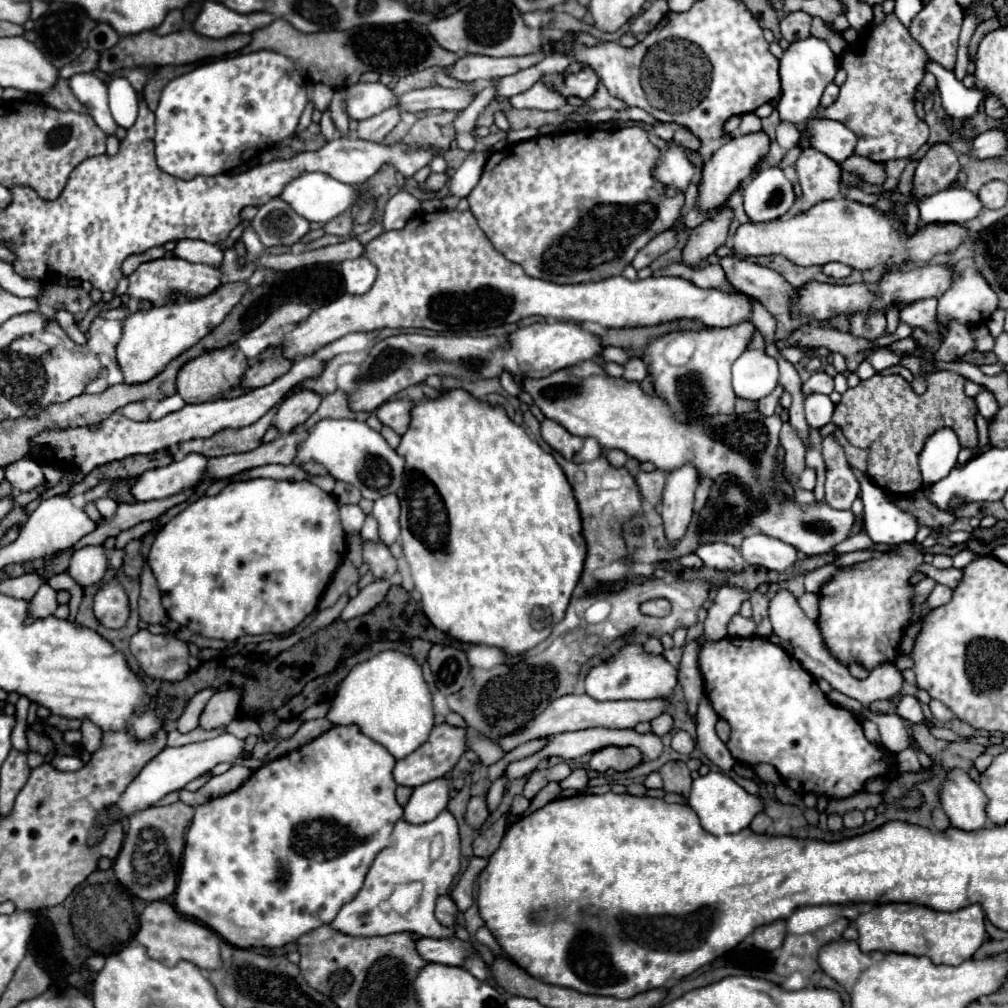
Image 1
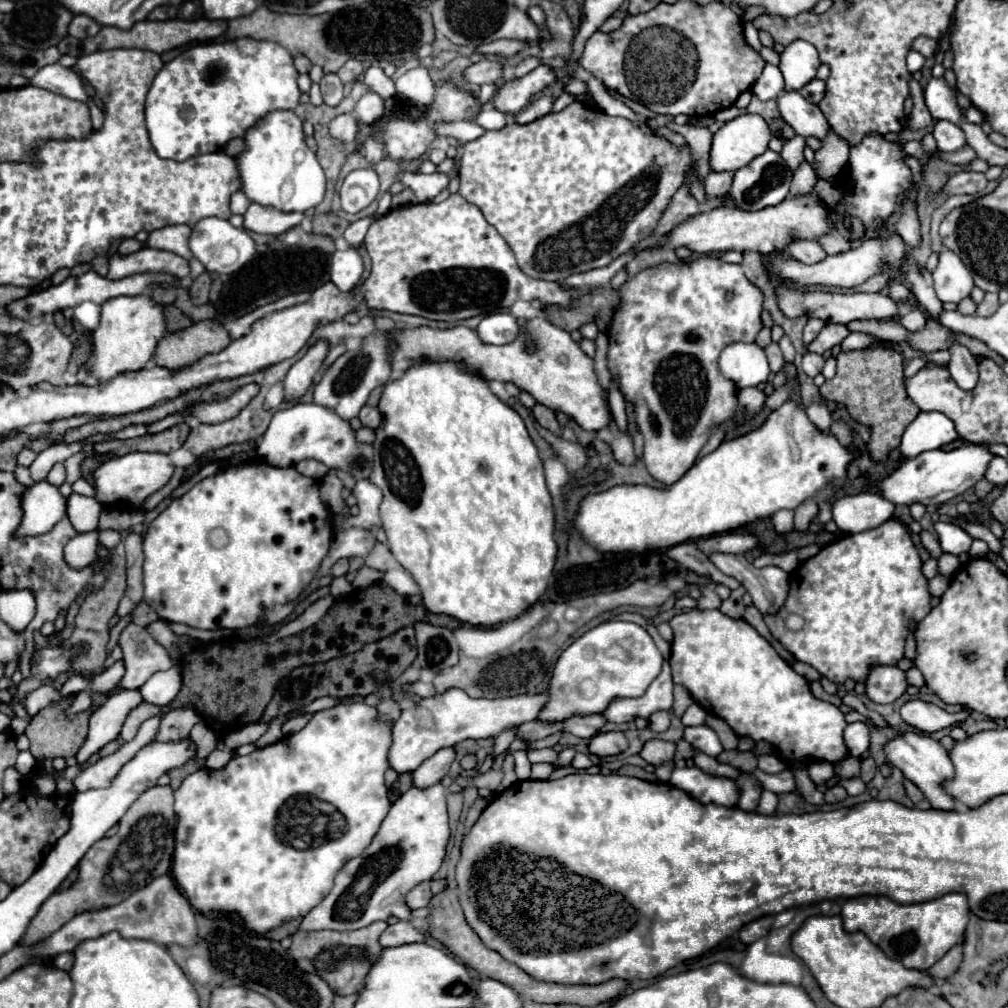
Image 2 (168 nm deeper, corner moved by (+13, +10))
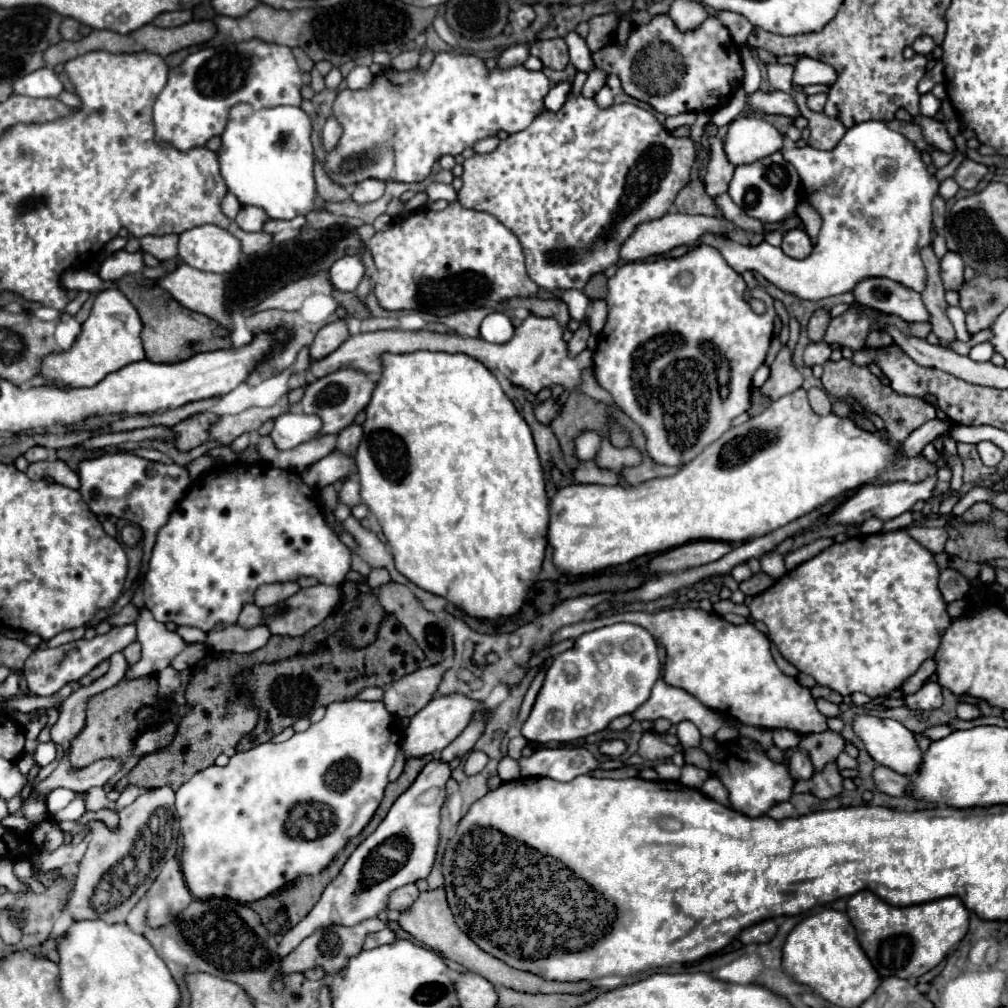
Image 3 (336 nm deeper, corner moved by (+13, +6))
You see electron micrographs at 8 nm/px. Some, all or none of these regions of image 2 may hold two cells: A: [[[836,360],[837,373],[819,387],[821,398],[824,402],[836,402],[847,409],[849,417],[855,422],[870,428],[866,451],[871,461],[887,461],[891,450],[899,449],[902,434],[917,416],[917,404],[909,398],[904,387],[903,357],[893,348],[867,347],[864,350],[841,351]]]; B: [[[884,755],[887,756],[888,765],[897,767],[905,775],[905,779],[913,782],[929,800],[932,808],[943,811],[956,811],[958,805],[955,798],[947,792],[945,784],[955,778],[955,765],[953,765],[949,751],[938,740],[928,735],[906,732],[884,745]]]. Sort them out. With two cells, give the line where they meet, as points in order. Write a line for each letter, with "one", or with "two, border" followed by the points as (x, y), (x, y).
A: one
B: one

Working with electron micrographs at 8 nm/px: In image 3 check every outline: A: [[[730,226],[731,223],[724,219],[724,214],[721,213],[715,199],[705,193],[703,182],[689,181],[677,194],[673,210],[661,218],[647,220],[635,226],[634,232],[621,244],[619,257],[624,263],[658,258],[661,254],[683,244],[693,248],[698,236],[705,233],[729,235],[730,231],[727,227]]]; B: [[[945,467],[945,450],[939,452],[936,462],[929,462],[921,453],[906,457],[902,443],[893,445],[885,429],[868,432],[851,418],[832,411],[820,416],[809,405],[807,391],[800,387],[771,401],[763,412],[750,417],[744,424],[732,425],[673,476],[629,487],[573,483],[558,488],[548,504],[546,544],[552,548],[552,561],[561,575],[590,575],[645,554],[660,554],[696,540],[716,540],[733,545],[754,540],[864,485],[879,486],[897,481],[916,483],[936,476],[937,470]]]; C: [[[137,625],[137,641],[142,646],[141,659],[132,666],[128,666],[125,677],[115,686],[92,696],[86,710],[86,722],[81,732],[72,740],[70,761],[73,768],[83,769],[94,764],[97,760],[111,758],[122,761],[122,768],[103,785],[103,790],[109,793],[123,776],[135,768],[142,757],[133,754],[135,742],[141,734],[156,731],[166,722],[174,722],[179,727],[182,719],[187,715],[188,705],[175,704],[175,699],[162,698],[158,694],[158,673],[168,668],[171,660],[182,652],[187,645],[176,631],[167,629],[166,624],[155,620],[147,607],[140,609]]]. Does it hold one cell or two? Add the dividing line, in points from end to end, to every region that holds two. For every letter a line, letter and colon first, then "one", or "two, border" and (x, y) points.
A: two, border (673, 210), (691, 214), (711, 215), (723, 219)
B: one
C: two, border (157, 673), (148, 673), (138, 677), (125, 677)

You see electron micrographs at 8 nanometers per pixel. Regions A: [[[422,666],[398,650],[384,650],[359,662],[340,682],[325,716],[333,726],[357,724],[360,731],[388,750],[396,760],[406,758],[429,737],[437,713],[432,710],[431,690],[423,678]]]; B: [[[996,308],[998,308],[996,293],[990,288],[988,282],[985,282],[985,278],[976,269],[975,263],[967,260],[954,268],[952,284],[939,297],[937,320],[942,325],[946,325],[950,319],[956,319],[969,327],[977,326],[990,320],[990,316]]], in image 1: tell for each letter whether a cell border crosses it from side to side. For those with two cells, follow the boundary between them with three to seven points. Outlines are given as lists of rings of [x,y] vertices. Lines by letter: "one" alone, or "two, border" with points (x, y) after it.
A: one
B: one

